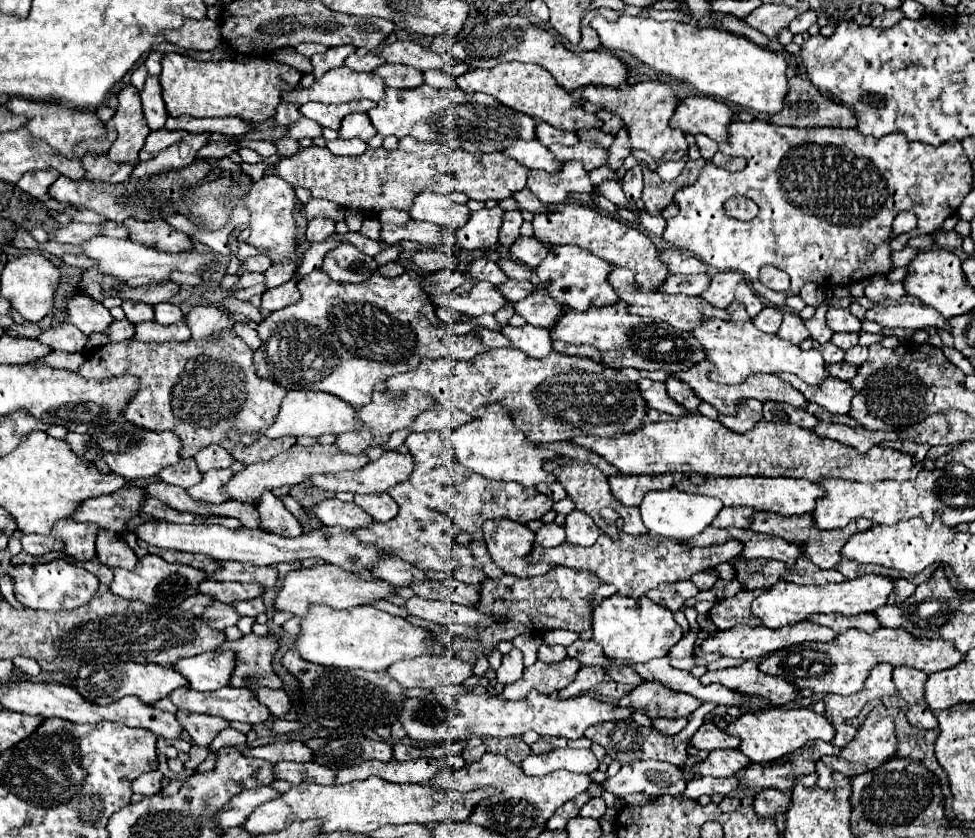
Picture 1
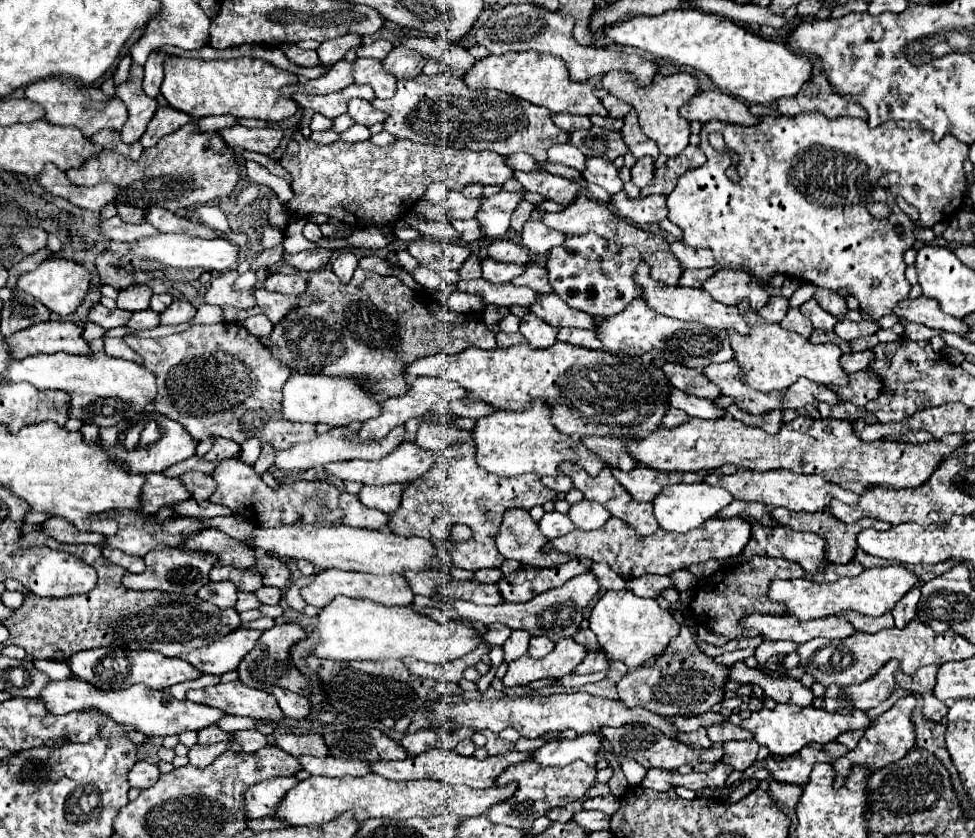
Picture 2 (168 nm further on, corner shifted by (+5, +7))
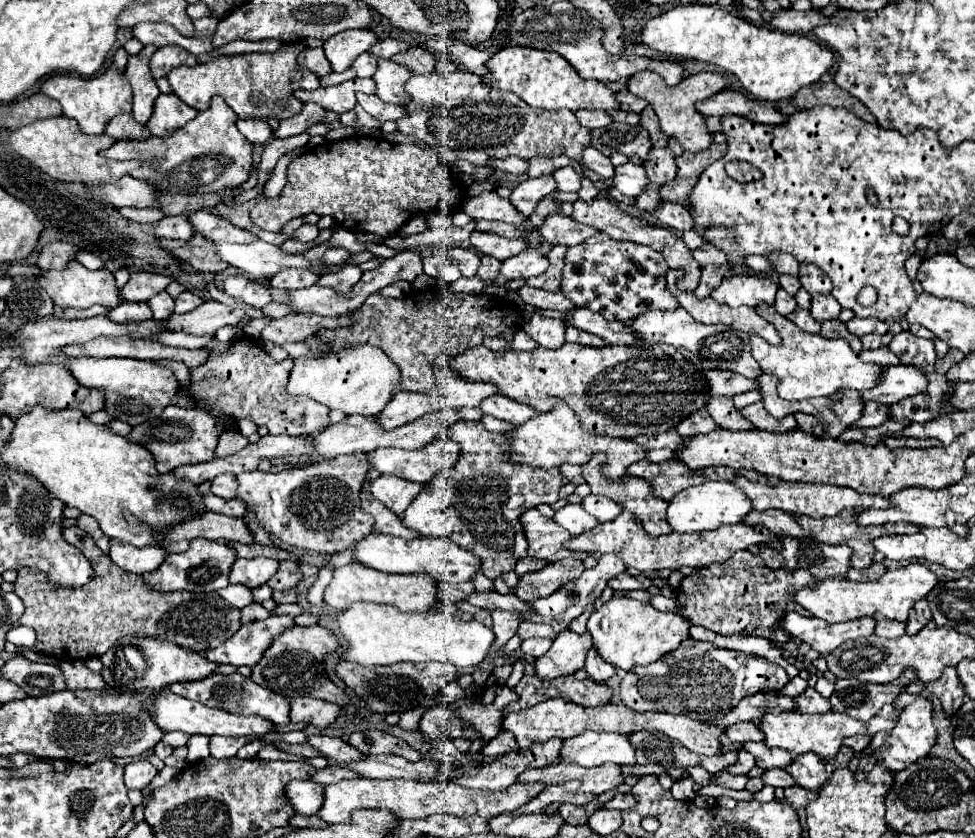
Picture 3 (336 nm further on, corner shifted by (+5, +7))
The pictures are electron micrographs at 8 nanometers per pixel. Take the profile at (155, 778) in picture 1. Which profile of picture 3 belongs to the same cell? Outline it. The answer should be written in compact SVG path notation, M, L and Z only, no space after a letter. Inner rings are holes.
M134 759L124 767L124 783L128 789L144 789L158 771L146 759Z

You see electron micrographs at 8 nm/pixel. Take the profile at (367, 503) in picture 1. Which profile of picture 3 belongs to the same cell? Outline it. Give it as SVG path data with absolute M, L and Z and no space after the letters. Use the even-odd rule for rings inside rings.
M380 475L376 481L372 481L370 485L370 493L382 501L388 509L392 509L398 517L404 515L406 507L412 503L412 499L424 489L424 485L420 483L412 483L400 477L392 477L392 475Z

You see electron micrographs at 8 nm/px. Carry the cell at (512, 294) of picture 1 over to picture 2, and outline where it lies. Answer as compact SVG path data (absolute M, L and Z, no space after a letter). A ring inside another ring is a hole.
M530 263L524 273L512 281L514 285L526 285L526 287L532 287L534 291L538 293L552 293L552 287L548 285L548 275L546 275L546 269L536 265L536 263Z

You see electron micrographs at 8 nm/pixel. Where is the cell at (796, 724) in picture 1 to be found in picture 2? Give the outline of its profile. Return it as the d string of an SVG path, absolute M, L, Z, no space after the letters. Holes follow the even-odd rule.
M776 705L774 709L760 709L754 711L748 719L744 719L740 723L742 729L748 729L754 733L754 741L762 743L772 755L794 755L796 751L800 751L804 745L816 741L816 743L828 743L834 741L840 733L850 731L850 729L864 729L868 727L872 721L862 713L862 711L852 711L848 715L836 711L836 713L828 713L824 709L818 707L790 707L790 705Z

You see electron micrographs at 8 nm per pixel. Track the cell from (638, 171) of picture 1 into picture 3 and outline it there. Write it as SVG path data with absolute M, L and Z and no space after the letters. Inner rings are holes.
M660 147L650 151L650 161L644 163L646 173L654 185L664 185L676 177L676 157L672 149Z

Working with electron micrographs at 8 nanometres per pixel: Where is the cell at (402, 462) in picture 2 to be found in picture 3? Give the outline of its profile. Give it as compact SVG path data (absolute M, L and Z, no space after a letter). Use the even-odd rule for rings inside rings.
M434 439L418 451L378 449L370 453L370 463L384 475L396 475L416 483L428 483L436 473L452 469L458 461L460 447L452 439Z

